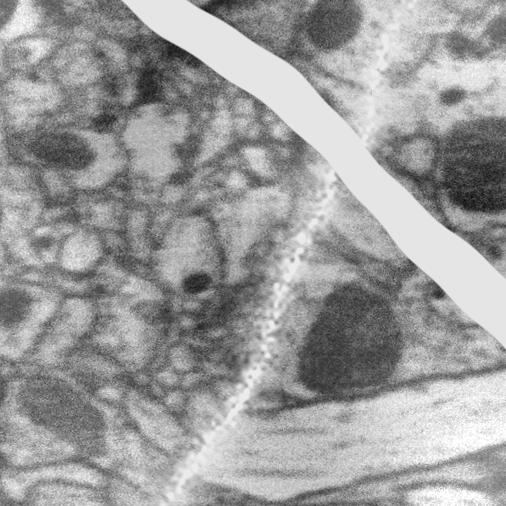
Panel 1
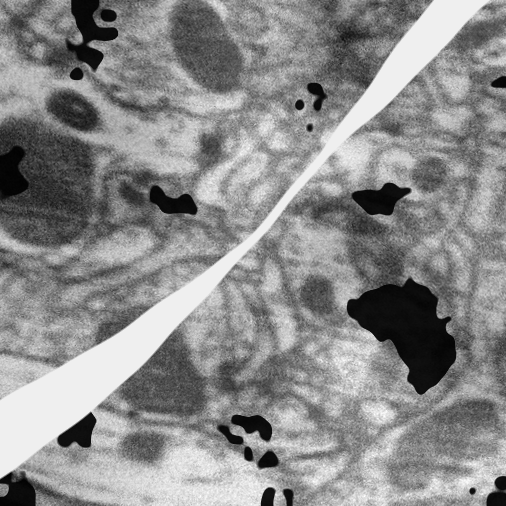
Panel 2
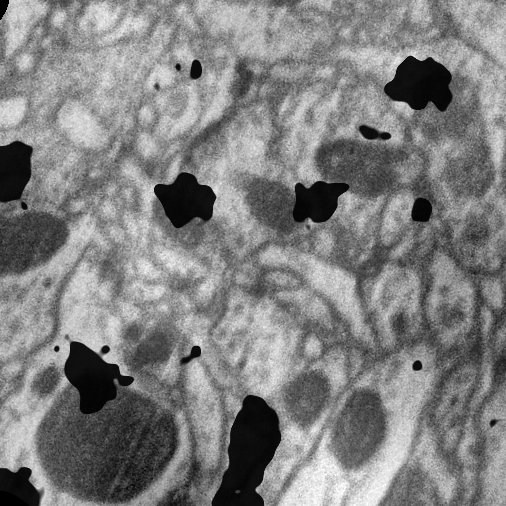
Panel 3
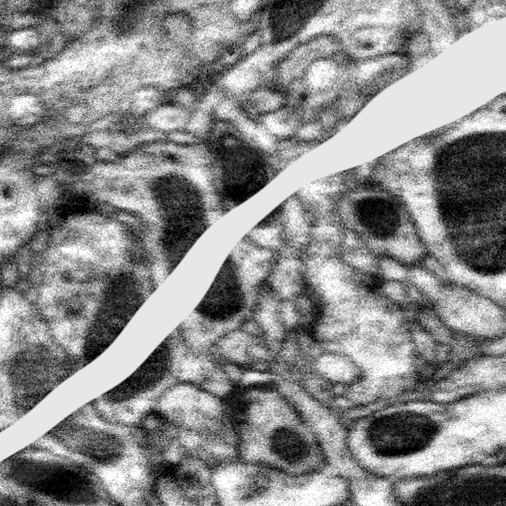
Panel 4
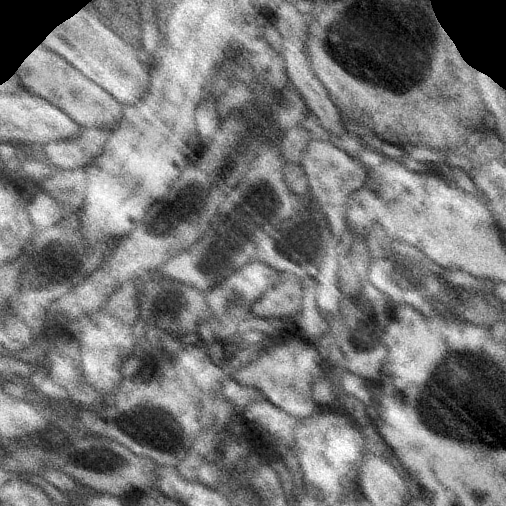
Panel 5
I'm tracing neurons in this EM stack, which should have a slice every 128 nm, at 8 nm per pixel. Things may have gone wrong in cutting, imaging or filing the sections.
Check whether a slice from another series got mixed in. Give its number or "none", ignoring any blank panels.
none

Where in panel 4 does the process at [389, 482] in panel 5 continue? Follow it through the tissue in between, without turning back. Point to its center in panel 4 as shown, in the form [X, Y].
[466, 313]

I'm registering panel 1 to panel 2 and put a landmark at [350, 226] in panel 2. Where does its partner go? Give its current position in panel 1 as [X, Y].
[161, 209]

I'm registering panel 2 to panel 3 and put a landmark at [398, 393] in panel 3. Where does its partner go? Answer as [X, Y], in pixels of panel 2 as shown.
[184, 472]

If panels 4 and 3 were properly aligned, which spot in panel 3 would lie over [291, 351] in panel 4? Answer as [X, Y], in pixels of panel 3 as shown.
[314, 294]

